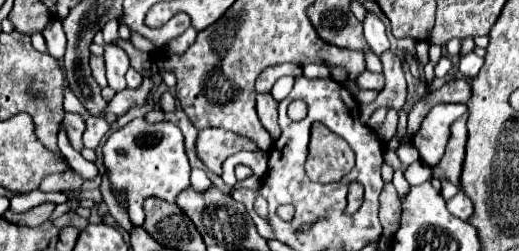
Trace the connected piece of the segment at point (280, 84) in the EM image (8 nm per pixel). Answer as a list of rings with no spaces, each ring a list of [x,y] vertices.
[[[281,77],[281,79],[277,79],[277,83],[273,85],[271,95],[273,95],[275,101],[283,101],[283,99],[291,93],[291,89],[293,89],[293,77]]]

